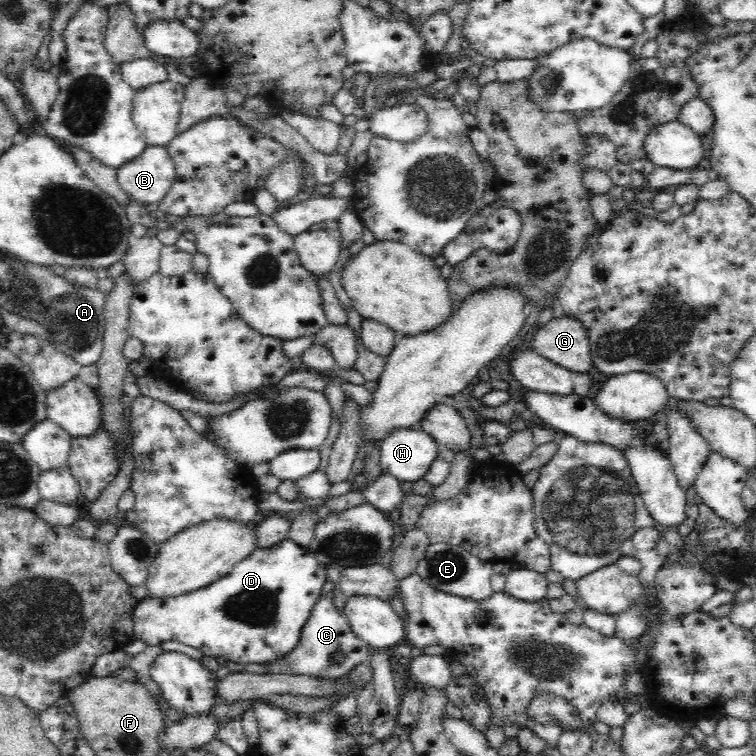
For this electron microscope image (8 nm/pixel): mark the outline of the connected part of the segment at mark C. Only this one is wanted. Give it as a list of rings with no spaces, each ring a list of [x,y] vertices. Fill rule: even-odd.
[[[328,593],[320,596],[314,603],[306,624],[302,626],[298,644],[283,658],[276,658],[274,661],[264,662],[266,675],[286,674],[292,676],[310,676],[324,681],[339,681],[347,674],[368,659],[372,648],[366,642],[361,641],[350,628],[348,619],[339,612],[339,609],[332,603],[332,595]],[[339,654],[345,654],[345,661],[341,665],[332,664],[332,657],[335,659]]]

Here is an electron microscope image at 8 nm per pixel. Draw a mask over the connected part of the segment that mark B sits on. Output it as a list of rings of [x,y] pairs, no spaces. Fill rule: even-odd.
[[[150,146],[130,162],[116,169],[117,183],[129,198],[142,205],[158,204],[174,183],[176,169],[165,146]]]

